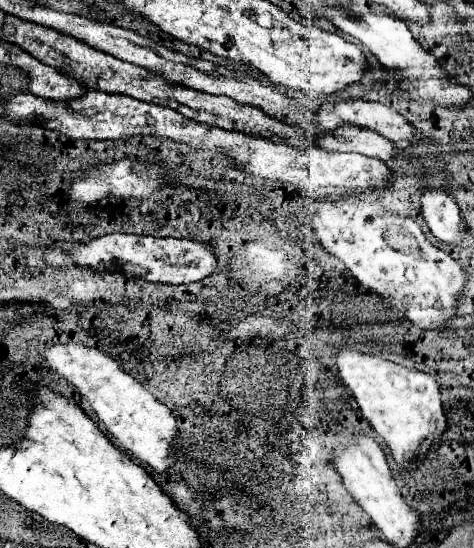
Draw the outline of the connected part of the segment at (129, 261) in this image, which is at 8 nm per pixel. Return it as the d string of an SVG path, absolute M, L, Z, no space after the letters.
M112 233L98 239L92 239L86 245L68 247L66 255L62 247L52 247L46 251L44 257L50 265L86 265L94 269L108 269L126 273L126 277L136 275L146 281L160 281L160 283L194 283L218 271L218 259L208 243L192 241L192 239L156 239L156 237L142 237L142 235L126 235L126 233Z

